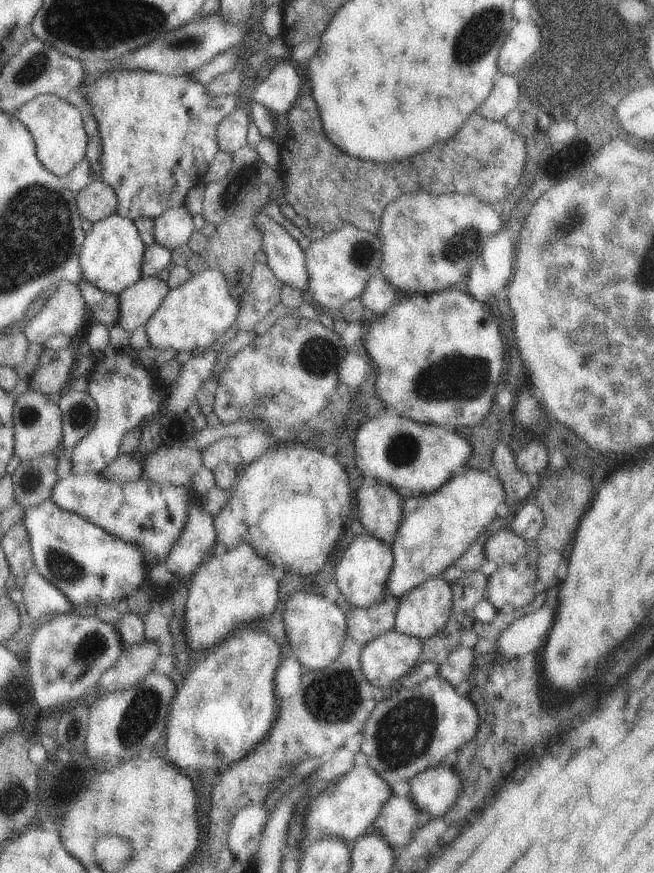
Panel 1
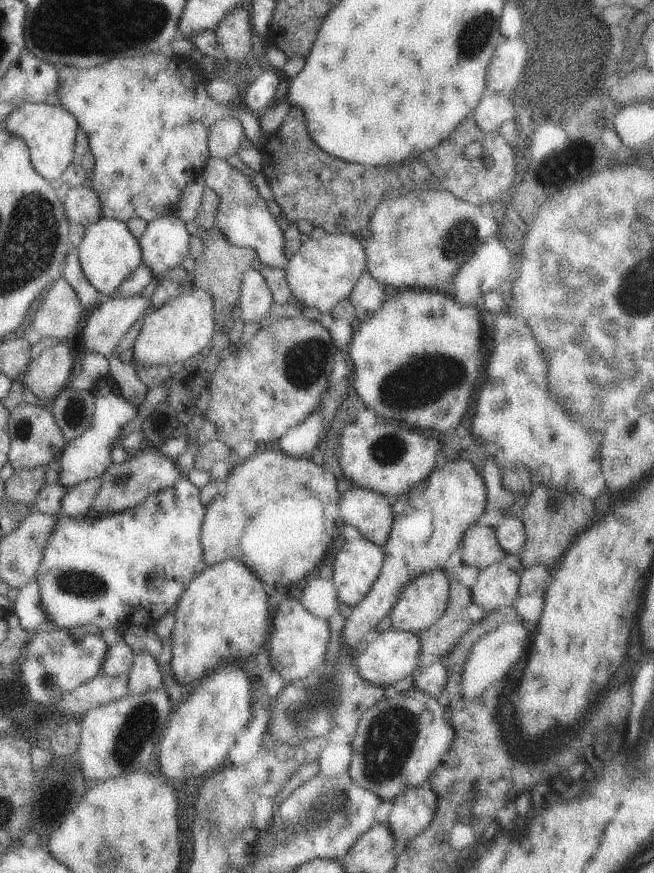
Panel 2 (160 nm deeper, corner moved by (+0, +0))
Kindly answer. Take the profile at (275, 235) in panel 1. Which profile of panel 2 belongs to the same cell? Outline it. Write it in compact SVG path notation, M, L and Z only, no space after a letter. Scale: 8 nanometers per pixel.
M210 156L201 172L205 183L219 196L215 227L224 238L237 247L251 248L257 252L256 263L269 267L286 268L289 259L284 255L284 232L275 220L275 208L260 196L253 180L226 160Z

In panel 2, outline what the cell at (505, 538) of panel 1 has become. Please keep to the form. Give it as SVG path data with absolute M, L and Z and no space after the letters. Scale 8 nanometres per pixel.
M477 522L466 529L460 546L463 563L479 569L488 568L506 556L496 540L495 529Z

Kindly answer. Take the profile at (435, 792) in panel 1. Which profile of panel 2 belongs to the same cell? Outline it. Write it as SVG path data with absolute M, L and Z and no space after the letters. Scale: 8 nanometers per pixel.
M426 781L422 786L407 788L392 803L387 824L395 840L393 853L398 857L405 846L430 824L438 799L431 789L431 782Z

